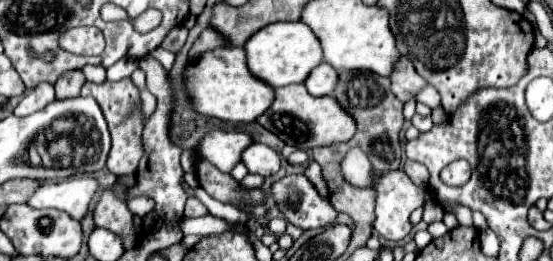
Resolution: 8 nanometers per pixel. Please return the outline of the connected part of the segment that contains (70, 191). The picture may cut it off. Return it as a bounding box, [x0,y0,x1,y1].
[28,178,98,220]

